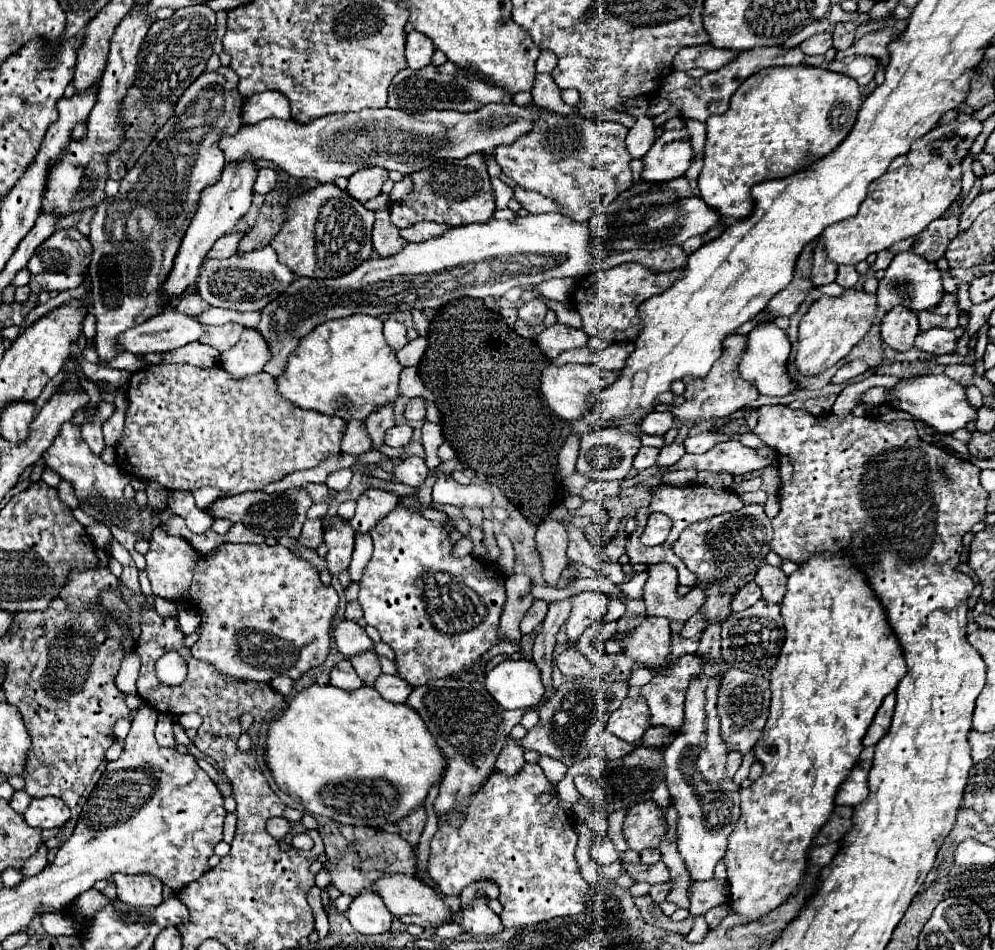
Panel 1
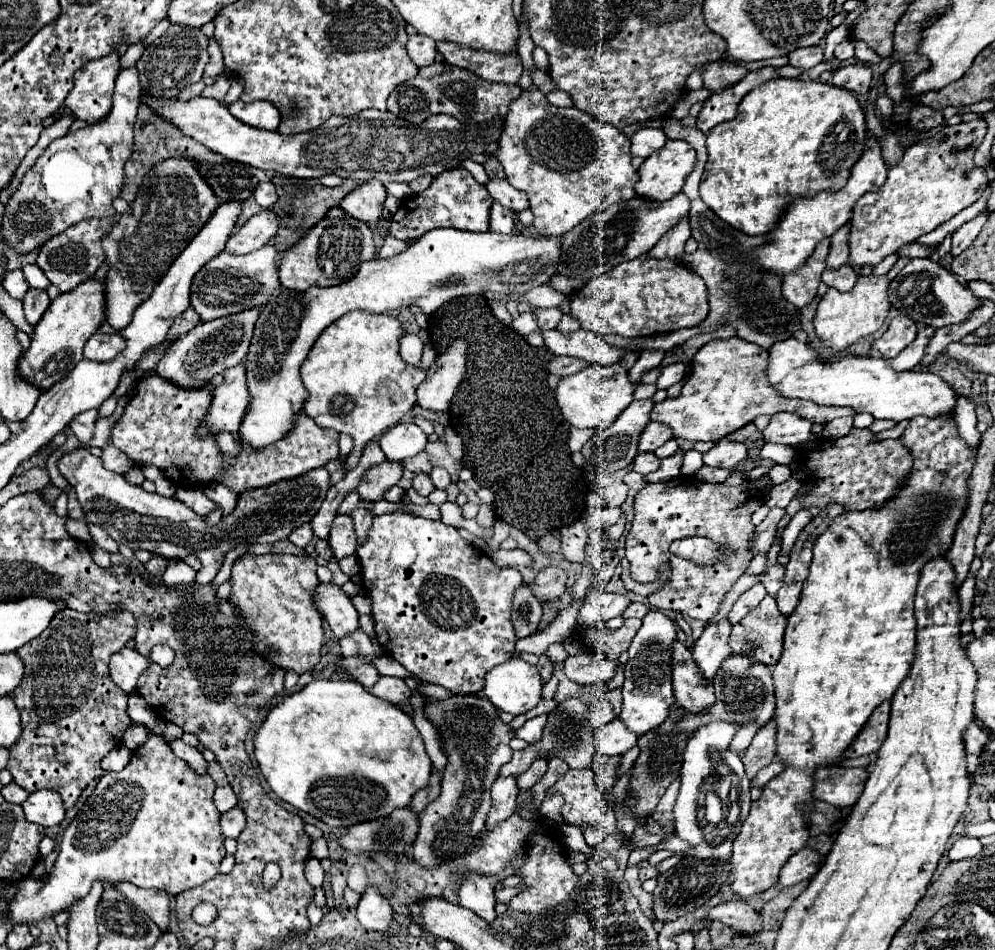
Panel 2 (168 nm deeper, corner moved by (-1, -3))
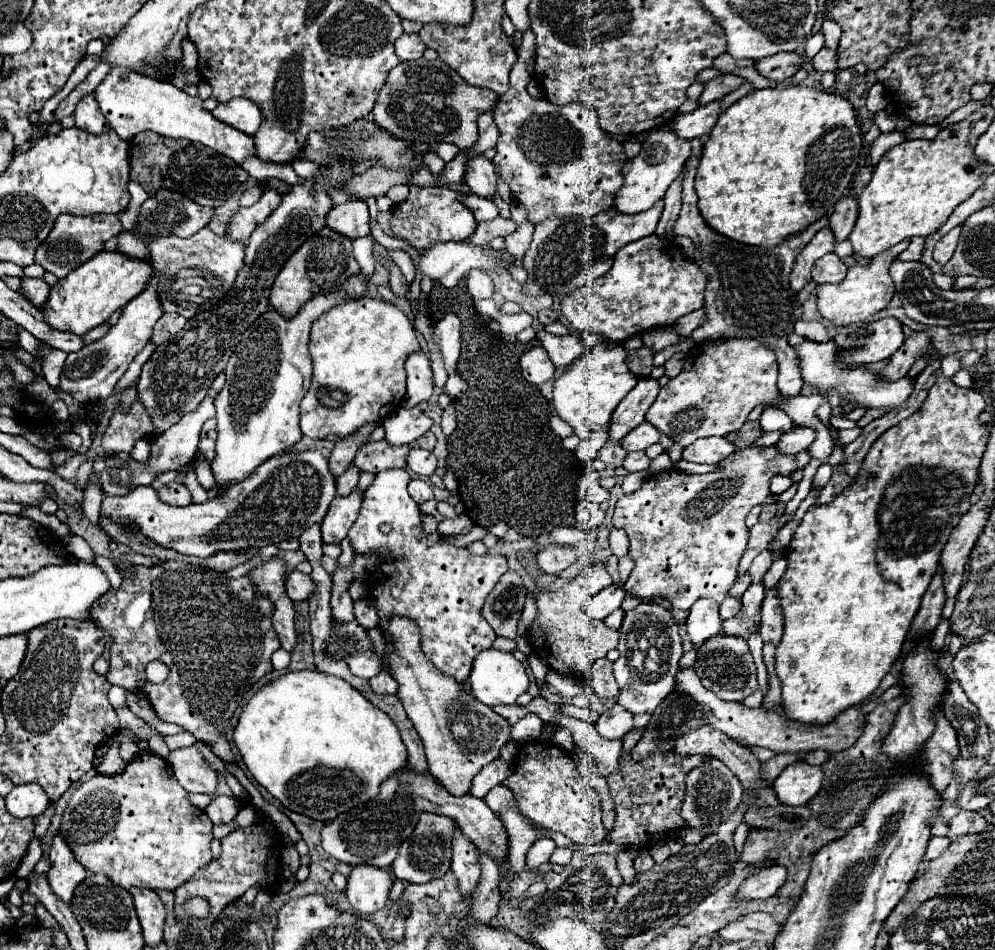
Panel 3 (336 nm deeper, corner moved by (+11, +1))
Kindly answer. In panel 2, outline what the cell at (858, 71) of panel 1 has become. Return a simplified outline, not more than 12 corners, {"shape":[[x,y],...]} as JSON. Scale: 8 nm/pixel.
{"shape":[[861,63],[833,73],[833,85],[867,95],[871,69]]}

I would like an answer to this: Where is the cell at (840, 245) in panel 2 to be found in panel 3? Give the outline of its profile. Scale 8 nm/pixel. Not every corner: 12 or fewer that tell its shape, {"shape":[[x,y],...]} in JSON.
{"shape":[[843,197],[829,219],[835,243],[847,239],[857,217],[857,199]]}

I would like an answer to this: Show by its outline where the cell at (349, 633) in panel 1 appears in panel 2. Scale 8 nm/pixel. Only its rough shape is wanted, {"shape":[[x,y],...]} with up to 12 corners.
{"shape":[[333,583],[313,591],[317,611],[337,639],[353,633],[357,611]]}

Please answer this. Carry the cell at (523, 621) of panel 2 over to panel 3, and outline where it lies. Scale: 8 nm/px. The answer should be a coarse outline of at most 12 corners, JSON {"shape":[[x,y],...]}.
{"shape":[[507,571],[481,609],[495,633],[517,641],[531,655],[527,639],[517,637],[525,585]]}

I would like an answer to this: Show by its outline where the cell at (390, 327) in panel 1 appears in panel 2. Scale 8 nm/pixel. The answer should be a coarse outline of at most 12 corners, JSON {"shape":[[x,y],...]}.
{"shape":[[405,333],[401,357],[409,365],[419,365],[425,343],[419,335]]}

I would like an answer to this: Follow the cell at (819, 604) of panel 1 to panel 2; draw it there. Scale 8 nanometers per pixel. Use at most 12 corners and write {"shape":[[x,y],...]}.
{"shape":[[915,417],[885,509],[815,541],[773,669],[777,757],[731,889],[805,847],[839,761],[915,655],[913,597],[949,549],[977,451]]}

